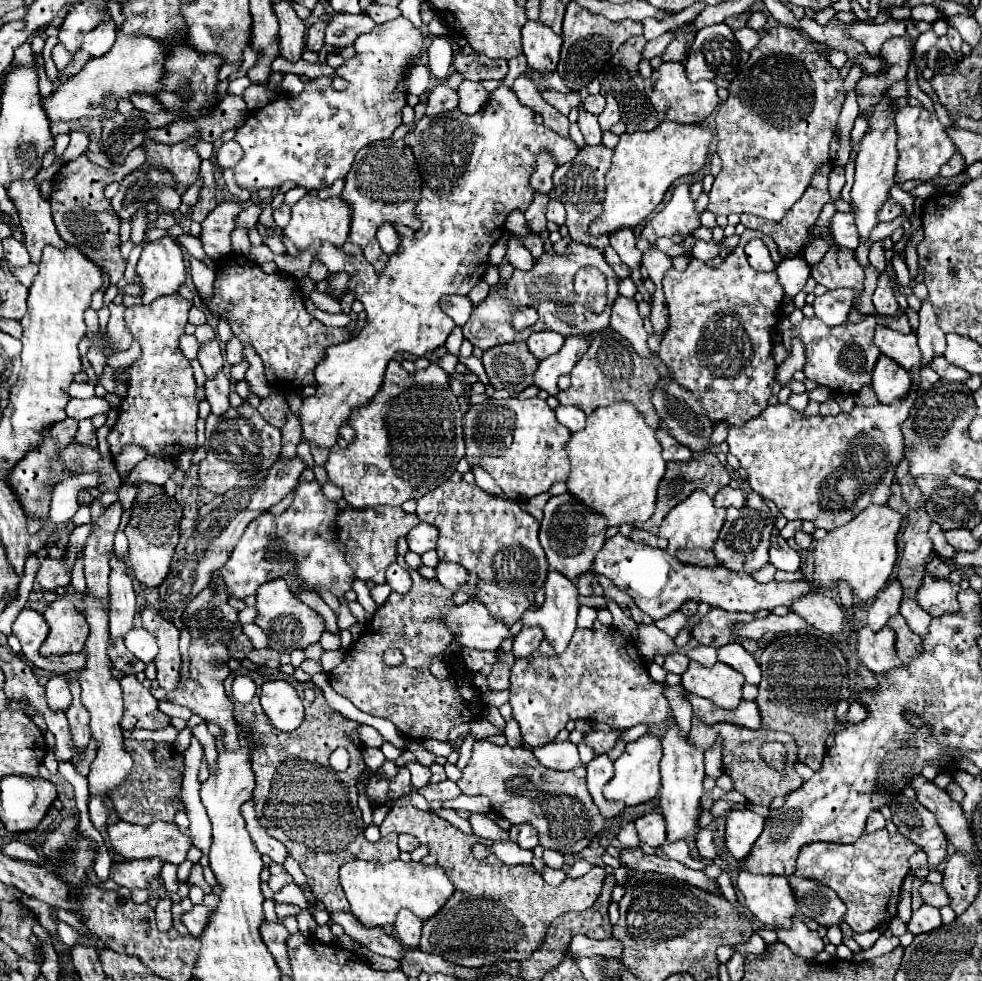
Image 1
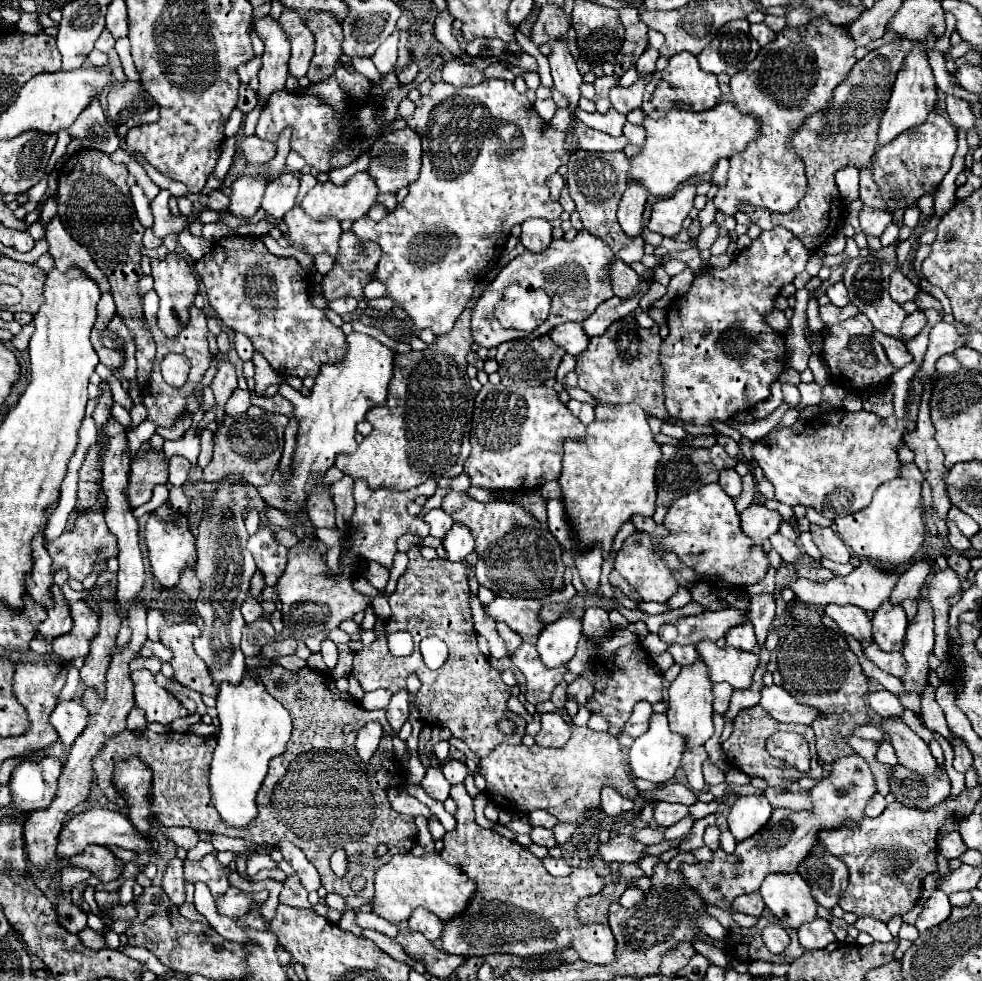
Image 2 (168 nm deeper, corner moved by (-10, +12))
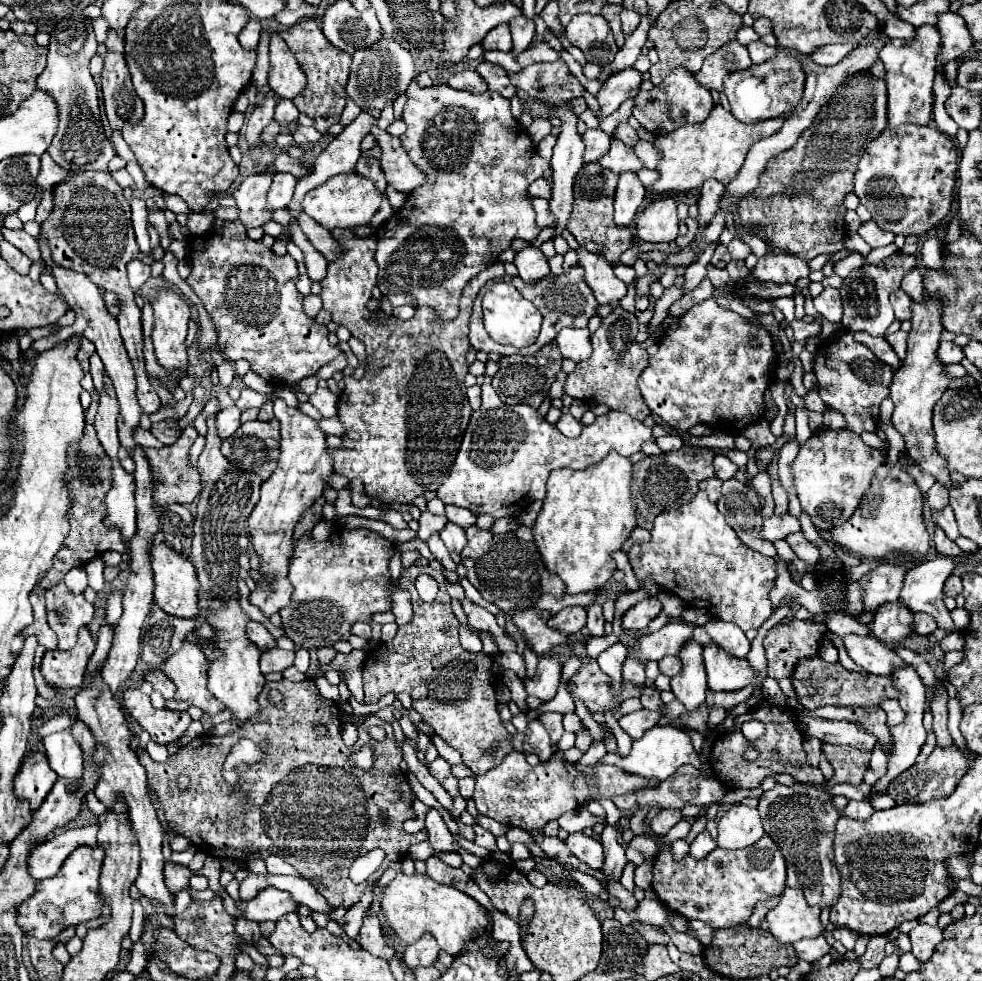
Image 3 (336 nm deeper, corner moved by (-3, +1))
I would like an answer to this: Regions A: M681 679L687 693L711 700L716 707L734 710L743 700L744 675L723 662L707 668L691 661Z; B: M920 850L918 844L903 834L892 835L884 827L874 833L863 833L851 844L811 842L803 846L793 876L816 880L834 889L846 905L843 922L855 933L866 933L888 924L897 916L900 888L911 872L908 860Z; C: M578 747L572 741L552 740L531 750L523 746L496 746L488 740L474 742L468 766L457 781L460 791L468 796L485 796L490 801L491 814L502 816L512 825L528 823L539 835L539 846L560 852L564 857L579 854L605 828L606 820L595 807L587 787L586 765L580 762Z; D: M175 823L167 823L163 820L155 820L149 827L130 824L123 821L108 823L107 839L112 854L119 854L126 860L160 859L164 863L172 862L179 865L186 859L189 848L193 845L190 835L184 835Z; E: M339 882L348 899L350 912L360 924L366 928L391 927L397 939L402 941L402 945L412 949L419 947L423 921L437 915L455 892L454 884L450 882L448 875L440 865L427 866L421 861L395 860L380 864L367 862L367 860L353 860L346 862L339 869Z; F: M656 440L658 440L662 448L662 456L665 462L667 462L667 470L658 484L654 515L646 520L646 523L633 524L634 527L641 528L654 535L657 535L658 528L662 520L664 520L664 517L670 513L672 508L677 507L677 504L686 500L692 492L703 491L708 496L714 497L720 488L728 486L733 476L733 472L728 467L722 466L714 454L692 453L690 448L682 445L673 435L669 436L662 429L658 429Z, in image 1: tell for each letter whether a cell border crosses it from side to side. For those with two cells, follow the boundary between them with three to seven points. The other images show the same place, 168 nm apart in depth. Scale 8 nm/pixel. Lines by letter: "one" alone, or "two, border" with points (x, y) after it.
A: one
B: one
C: two, border (531, 749), (534, 757), (543, 766), (551, 769), (567, 770), (580, 763)
D: one
E: two, border (422, 921), (413, 912), (405, 908), (397, 915), (391, 926)
F: two, border (693, 453), (684, 462), (670, 460), (667, 462)

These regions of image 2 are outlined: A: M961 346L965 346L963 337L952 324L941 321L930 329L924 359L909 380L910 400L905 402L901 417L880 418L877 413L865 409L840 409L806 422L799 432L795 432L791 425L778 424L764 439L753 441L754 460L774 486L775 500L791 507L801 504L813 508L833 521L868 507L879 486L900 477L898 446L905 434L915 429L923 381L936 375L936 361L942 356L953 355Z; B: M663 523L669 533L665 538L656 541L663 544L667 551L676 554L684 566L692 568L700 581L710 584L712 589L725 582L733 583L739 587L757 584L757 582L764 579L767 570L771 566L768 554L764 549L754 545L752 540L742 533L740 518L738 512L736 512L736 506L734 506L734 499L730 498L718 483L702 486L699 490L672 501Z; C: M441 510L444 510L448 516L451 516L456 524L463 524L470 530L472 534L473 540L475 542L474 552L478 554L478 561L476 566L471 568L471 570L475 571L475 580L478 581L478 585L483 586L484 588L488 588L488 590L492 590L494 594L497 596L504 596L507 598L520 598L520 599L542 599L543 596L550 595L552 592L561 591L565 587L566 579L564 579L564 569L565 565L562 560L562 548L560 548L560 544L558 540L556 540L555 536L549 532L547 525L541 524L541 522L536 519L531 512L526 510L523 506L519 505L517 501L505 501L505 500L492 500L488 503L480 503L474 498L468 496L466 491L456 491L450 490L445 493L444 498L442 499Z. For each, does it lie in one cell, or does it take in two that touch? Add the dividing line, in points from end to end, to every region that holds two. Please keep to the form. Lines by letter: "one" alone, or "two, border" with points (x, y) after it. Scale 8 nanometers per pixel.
A: one
B: one
C: one

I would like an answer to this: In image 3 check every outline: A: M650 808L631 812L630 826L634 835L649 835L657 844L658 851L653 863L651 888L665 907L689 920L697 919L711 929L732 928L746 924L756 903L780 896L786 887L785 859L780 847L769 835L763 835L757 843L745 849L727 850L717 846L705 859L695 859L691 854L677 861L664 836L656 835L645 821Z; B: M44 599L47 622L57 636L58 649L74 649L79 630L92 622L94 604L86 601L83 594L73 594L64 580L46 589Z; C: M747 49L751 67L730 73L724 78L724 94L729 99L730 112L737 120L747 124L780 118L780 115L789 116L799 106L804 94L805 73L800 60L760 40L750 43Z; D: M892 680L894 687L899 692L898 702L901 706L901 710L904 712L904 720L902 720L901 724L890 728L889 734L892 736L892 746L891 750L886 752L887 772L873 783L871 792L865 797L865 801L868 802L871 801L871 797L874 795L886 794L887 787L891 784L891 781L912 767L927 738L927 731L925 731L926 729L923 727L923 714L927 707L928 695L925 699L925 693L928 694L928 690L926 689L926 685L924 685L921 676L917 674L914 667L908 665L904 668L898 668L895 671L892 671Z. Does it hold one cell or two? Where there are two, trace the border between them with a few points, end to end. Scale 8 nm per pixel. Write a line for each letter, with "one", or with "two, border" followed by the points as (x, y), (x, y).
A: one
B: one
C: two, border (778, 50), (776, 55), (769, 60), (752, 64)
D: one

